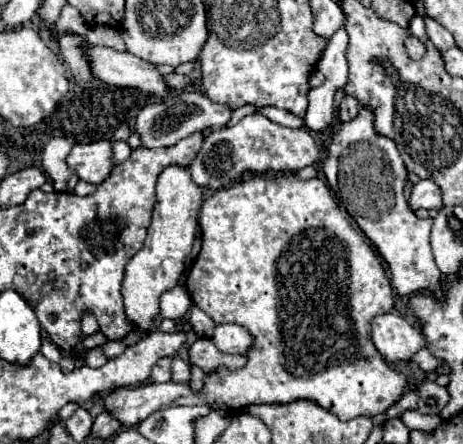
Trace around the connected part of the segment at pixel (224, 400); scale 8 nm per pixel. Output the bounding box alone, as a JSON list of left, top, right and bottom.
[103,175,409,427]

